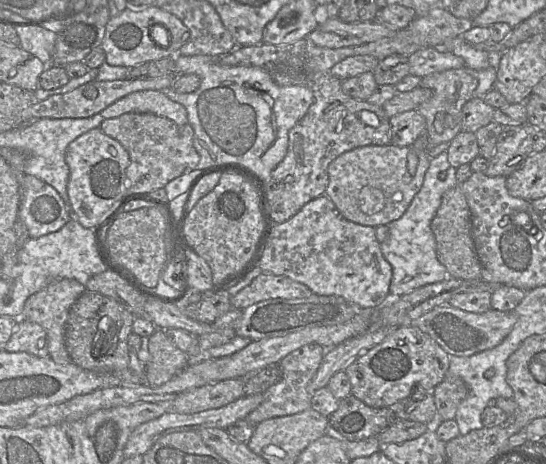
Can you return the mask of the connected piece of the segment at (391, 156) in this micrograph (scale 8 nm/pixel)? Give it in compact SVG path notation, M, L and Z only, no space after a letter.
M363 146L347 151L328 166L326 195L341 215L353 223L378 227L398 220L420 190L430 158L427 151L411 146Z

